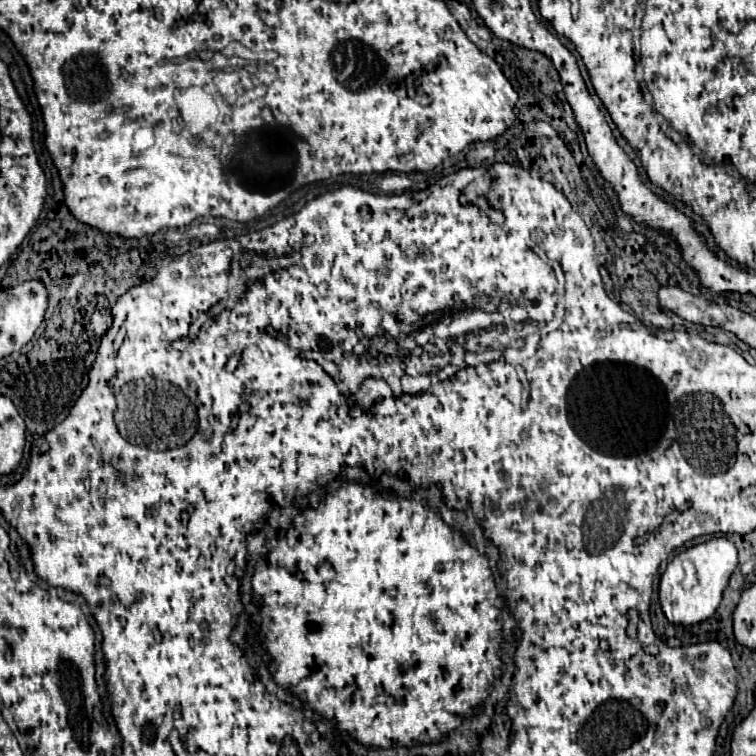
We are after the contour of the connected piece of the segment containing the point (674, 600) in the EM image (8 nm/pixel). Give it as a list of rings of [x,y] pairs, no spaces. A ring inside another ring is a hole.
[[[713,537],[709,541],[693,545],[685,551],[681,551],[679,555],[675,555],[673,561],[667,565],[665,573],[661,575],[661,585],[659,585],[659,601],[661,601],[661,609],[663,609],[665,617],[677,625],[695,625],[695,623],[709,619],[717,611],[721,597],[723,597],[723,589],[727,587],[729,577],[735,571],[735,567],[737,567],[737,549],[725,537]],[[685,559],[691,559],[691,563],[695,565],[697,581],[699,581],[689,591],[685,591],[681,587],[681,581],[685,577],[685,571],[683,571]]]

